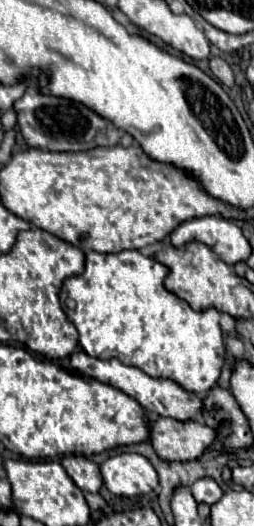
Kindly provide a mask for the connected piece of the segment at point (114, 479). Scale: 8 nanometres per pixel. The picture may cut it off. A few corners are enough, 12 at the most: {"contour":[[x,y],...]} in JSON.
{"contour":[[137,453],[101,465],[105,487],[137,497],[159,483],[153,465]]}

